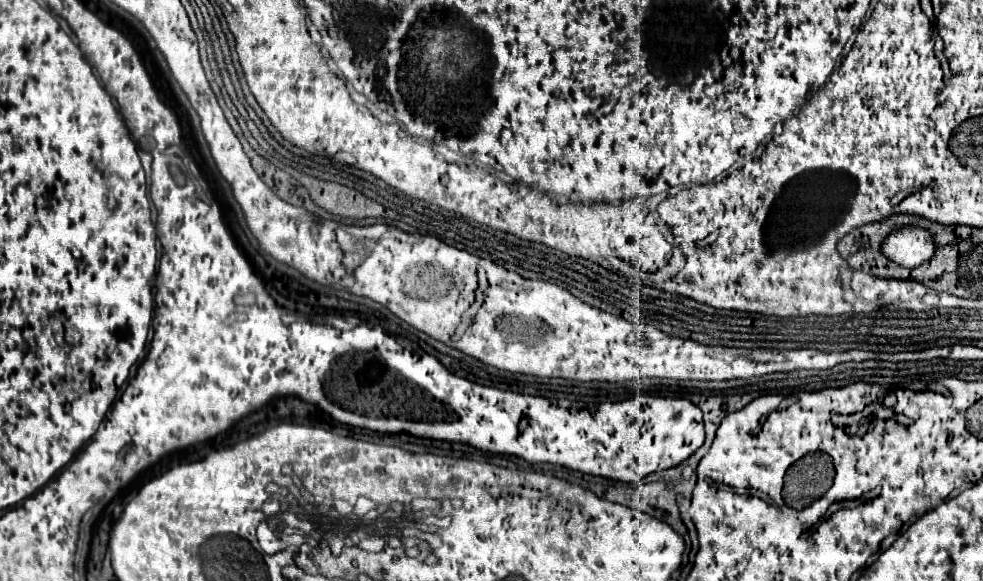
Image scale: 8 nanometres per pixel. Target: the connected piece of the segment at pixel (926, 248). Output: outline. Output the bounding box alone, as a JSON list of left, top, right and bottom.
[884,228,934,268]

